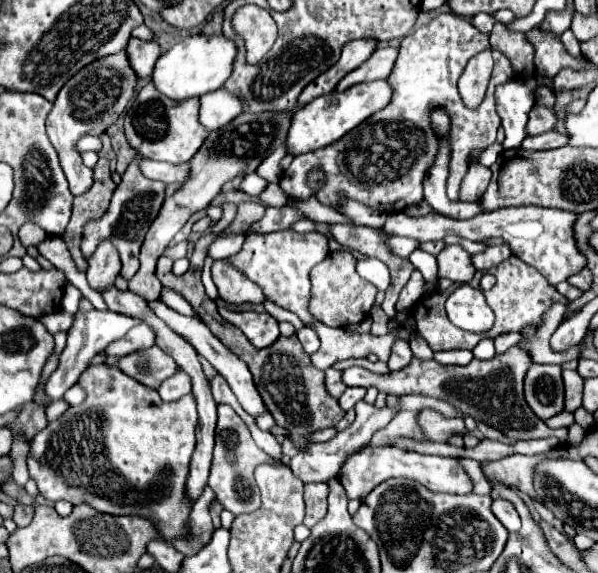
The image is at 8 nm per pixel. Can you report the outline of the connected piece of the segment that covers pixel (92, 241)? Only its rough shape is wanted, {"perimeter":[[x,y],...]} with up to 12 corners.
{"perimeter":[[137,167],[123,173],[105,215],[85,223],[85,259],[103,239],[121,257],[121,277],[139,269],[147,227],[165,183]]}

